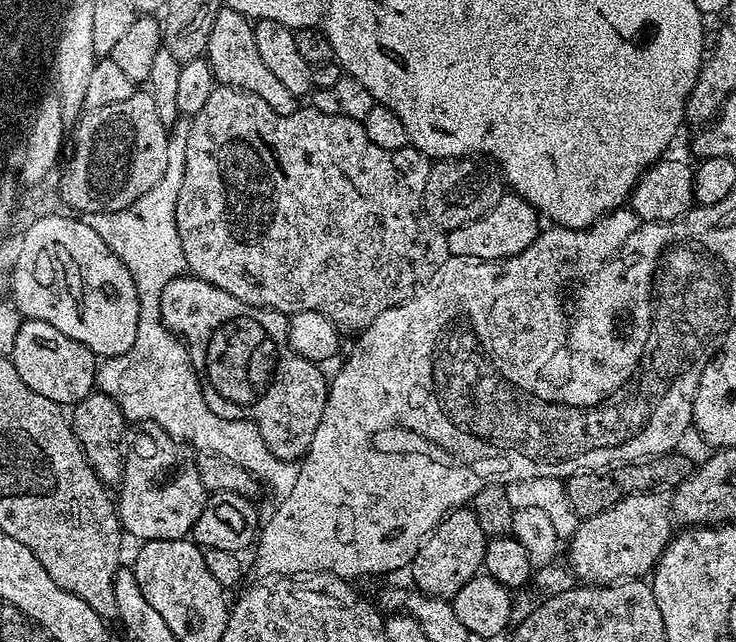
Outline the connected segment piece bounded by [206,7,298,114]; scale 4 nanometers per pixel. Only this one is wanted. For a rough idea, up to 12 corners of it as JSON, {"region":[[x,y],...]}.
{"region":[[221,7],[208,64],[217,85],[294,114],[290,94],[262,62],[254,24]]}

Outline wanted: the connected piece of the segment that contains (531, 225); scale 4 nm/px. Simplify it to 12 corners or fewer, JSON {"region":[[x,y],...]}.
{"region":[[506,194],[482,218],[451,229],[448,251],[477,260],[522,254],[542,217]]}

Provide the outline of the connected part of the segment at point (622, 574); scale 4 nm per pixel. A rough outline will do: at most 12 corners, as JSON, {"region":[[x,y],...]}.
{"region":[[663,492],[577,523],[567,567],[615,584],[655,569],[674,535]]}

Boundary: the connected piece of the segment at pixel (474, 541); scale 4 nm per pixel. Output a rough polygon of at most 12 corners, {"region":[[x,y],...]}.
{"region":[[471,507],[445,516],[410,565],[415,591],[451,601],[484,567]]}

